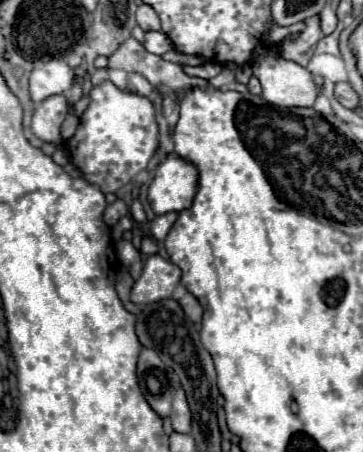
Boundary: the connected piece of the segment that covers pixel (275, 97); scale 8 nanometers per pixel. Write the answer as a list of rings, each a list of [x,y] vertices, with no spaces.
[[[257,47],[255,51],[255,63],[253,63],[253,75],[259,79],[261,87],[263,87],[263,99],[269,101],[271,105],[279,105],[279,107],[313,107],[319,91],[317,91],[317,85],[313,81],[313,75],[293,63],[293,61],[287,61],[283,57],[273,57],[273,55],[279,55],[275,49],[269,51],[269,49],[263,49]]]

